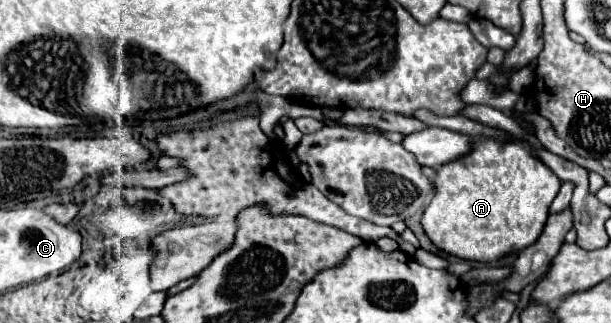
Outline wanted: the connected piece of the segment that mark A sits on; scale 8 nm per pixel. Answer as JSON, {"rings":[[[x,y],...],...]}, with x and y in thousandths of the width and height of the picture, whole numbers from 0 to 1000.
{"rings":[[[777,430],[774,467],[764,486],[728,505],[718,523],[712,554],[712,604],[696,647],[689,690],[699,734],[725,783],[764,808],[807,814],[833,783],[856,777],[879,746],[899,672],[899,635],[908,616],[915,579],[918,560],[908,548],[908,536],[895,523],[856,437],[817,443],[800,430]]]}

